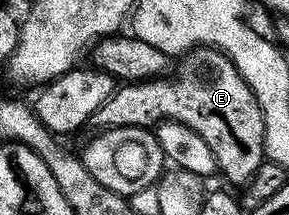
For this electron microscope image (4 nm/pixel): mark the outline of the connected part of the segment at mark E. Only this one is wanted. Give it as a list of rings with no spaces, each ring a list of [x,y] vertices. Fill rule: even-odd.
[[[198,45],[196,49],[189,49],[176,58],[168,75],[153,78],[152,81],[134,81],[114,88],[113,94],[94,111],[92,124],[97,124],[98,130],[118,129],[119,127],[153,127],[164,121],[178,121],[185,124],[204,143],[210,147],[217,161],[220,176],[234,181],[238,187],[244,186],[250,178],[256,175],[262,162],[266,160],[263,147],[263,111],[259,111],[259,103],[247,87],[247,83],[239,75],[235,63],[225,53],[212,49],[210,45]]]

